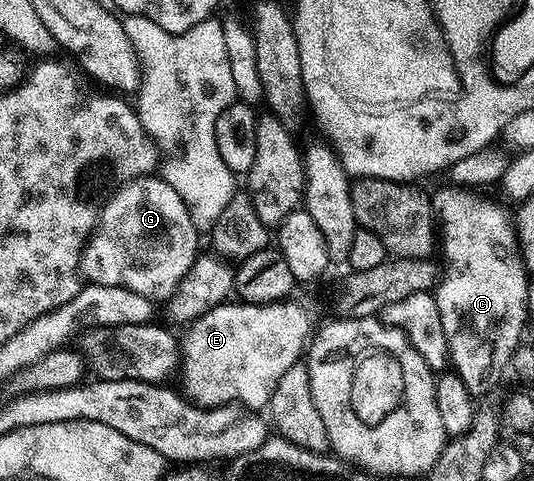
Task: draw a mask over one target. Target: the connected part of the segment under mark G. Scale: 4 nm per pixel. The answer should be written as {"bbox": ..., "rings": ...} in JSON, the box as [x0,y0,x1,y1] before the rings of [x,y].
{"bbox":[81,177,199,301],"rings":[[[146,177],[126,183],[102,211],[101,222],[86,244],[81,266],[92,283],[131,289],[154,301],[168,301],[196,261],[199,232],[183,205],[183,197],[164,177]]]}

